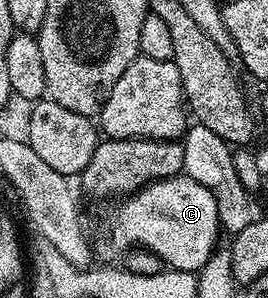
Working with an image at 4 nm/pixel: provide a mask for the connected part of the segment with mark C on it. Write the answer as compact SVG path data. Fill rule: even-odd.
M180 173L172 179L158 179L108 207L107 247L111 251L144 247L172 271L199 273L206 263L208 266L212 262L220 246L217 201L208 187L188 175Z

